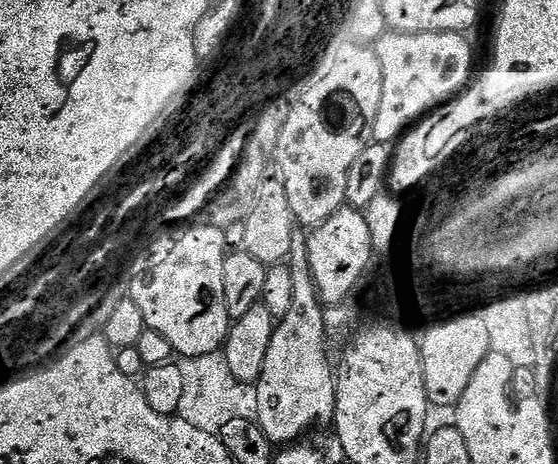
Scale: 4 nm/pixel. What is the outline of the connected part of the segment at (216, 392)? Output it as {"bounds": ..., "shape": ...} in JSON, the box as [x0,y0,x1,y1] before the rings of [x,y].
{"bounds":[176,353,257,434],"shape":[[[210,353],[182,358],[178,364],[181,371],[183,391],[176,416],[203,431],[220,434],[226,423],[234,419],[254,420],[257,413],[257,391],[255,385],[241,383],[234,378],[228,360],[223,353]]]}

